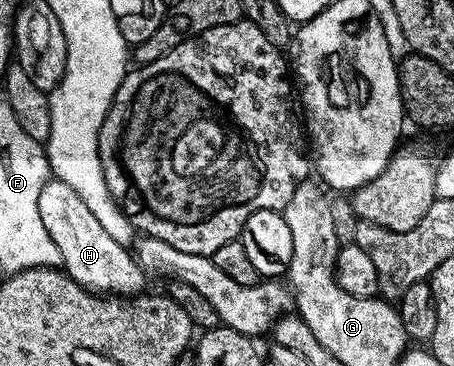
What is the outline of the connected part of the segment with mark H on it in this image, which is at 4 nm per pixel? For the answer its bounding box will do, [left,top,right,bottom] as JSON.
[41,178,145,297]

